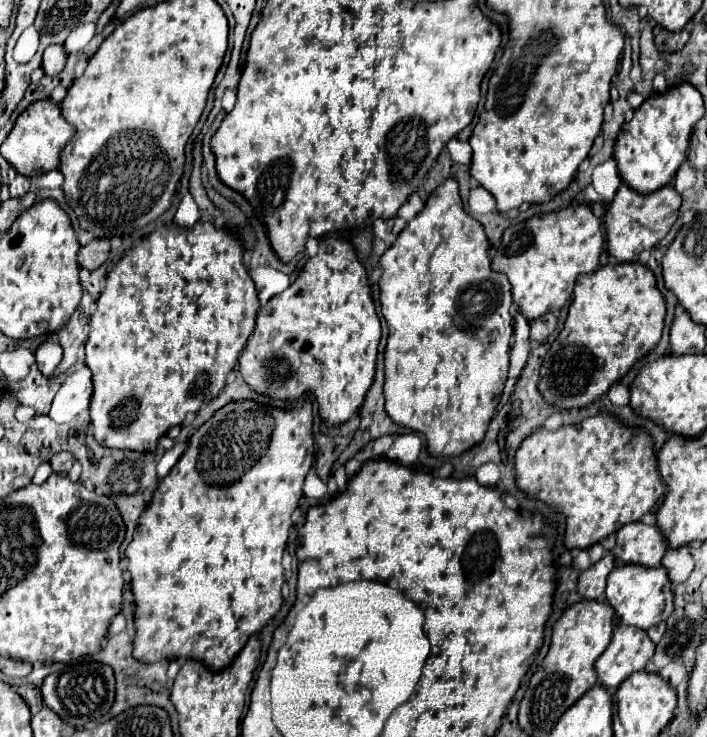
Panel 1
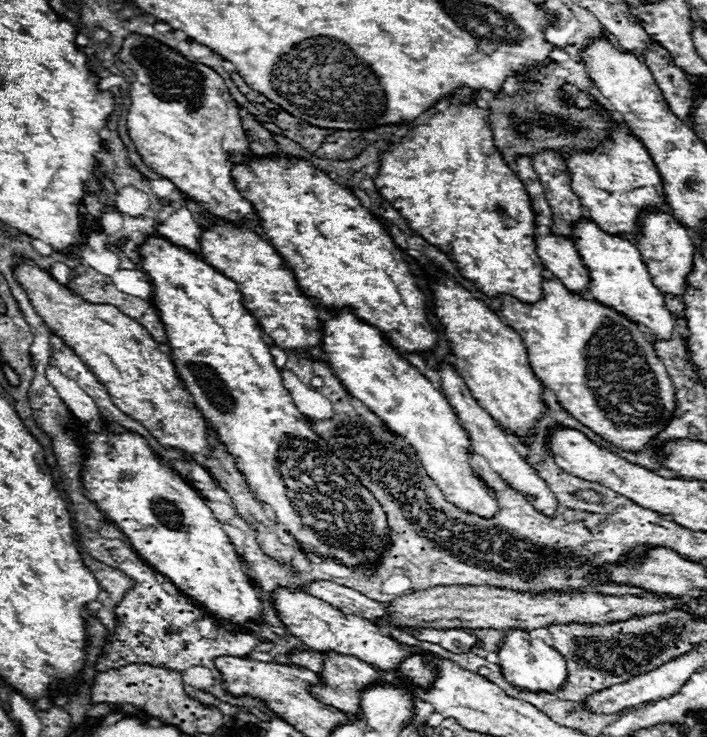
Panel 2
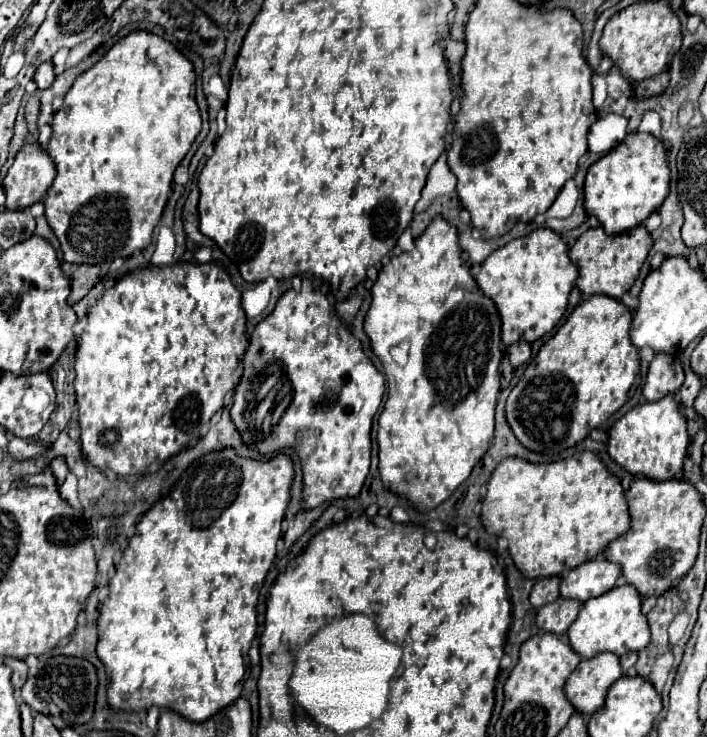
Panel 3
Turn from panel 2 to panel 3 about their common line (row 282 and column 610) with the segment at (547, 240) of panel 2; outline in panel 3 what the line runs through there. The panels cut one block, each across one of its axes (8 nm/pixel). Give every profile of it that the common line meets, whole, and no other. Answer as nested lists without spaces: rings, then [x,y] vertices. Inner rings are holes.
[[[602,560],[586,562],[576,570],[570,570],[560,582],[560,596],[568,600],[586,602],[594,596],[600,596],[614,588],[616,580],[620,578],[620,566]]]

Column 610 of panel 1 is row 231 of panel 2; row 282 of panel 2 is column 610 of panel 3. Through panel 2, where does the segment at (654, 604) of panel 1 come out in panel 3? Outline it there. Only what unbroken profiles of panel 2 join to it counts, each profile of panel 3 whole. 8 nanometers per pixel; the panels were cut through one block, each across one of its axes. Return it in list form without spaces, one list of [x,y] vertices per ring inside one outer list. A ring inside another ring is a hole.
[[[628,584],[614,586],[606,594],[584,602],[576,622],[572,622],[566,634],[570,648],[582,658],[592,658],[594,654],[598,656],[602,652],[612,652],[616,656],[622,656],[624,650],[640,652],[650,644],[648,622],[646,616],[642,616],[640,612],[640,598],[636,598],[636,590],[632,590],[632,586]]]

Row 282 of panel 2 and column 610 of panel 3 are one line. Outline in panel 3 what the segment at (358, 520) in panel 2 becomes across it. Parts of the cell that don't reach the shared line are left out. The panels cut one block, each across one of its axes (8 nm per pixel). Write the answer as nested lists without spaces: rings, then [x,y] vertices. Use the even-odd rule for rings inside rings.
[[[632,132],[622,144],[590,166],[584,182],[584,210],[588,216],[598,218],[606,234],[624,234],[656,212],[666,200],[668,190],[670,168],[664,144],[646,132]]]

